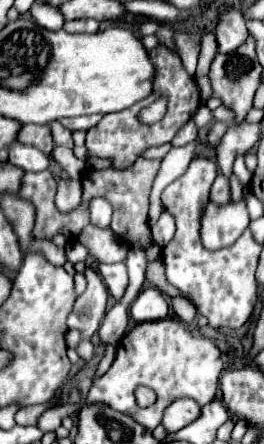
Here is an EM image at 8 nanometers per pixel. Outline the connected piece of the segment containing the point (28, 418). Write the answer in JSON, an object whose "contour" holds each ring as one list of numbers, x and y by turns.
{"contour":[[44,403,32,405,32,407,24,407,24,409,20,409,18,413,16,413,16,423,18,425,38,425,38,417,46,411,46,409,50,409,50,407,54,407,52,403]]}

